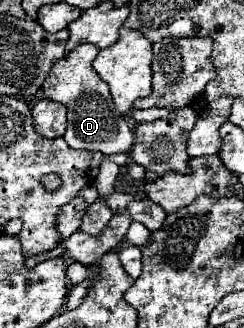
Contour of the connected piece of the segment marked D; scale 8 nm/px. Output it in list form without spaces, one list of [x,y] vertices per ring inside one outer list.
[[[80,44],[74,48],[64,60],[56,62],[48,72],[42,92],[46,98],[60,102],[68,108],[68,128],[64,140],[70,148],[84,148],[92,152],[102,152],[106,156],[118,152],[130,152],[134,144],[134,132],[128,128],[126,120],[116,114],[112,96],[108,92],[108,84],[100,80],[100,76],[92,68],[92,60],[96,58],[98,48],[92,44]]]

